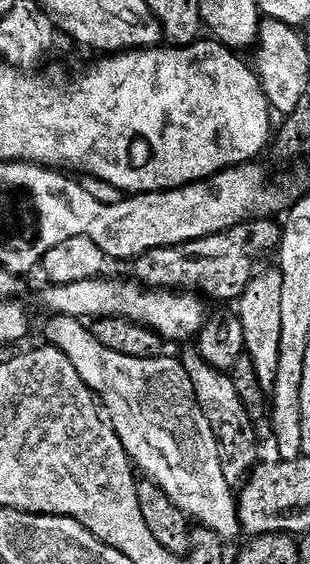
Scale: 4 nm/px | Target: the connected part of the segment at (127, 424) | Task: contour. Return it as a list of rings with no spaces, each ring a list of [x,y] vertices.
[[[52,316],[48,320],[48,327],[44,330],[48,338],[45,339],[58,347],[66,360],[74,364],[74,368],[78,368],[78,376],[82,376],[84,383],[98,396],[112,429],[118,440],[122,440],[124,451],[132,459],[135,469],[141,475],[144,473],[143,477],[147,481],[162,488],[162,492],[166,492],[166,496],[174,500],[174,504],[178,504],[178,508],[182,508],[189,519],[210,528],[222,539],[241,537],[240,518],[236,514],[237,499],[234,497],[234,490],[228,487],[231,486],[229,478],[222,472],[218,440],[210,428],[210,420],[206,420],[198,404],[194,384],[190,384],[190,376],[183,361],[179,357],[168,358],[169,356],[122,356],[122,352],[110,352],[110,348],[102,348],[102,344],[98,344],[91,329],[81,319]]]

